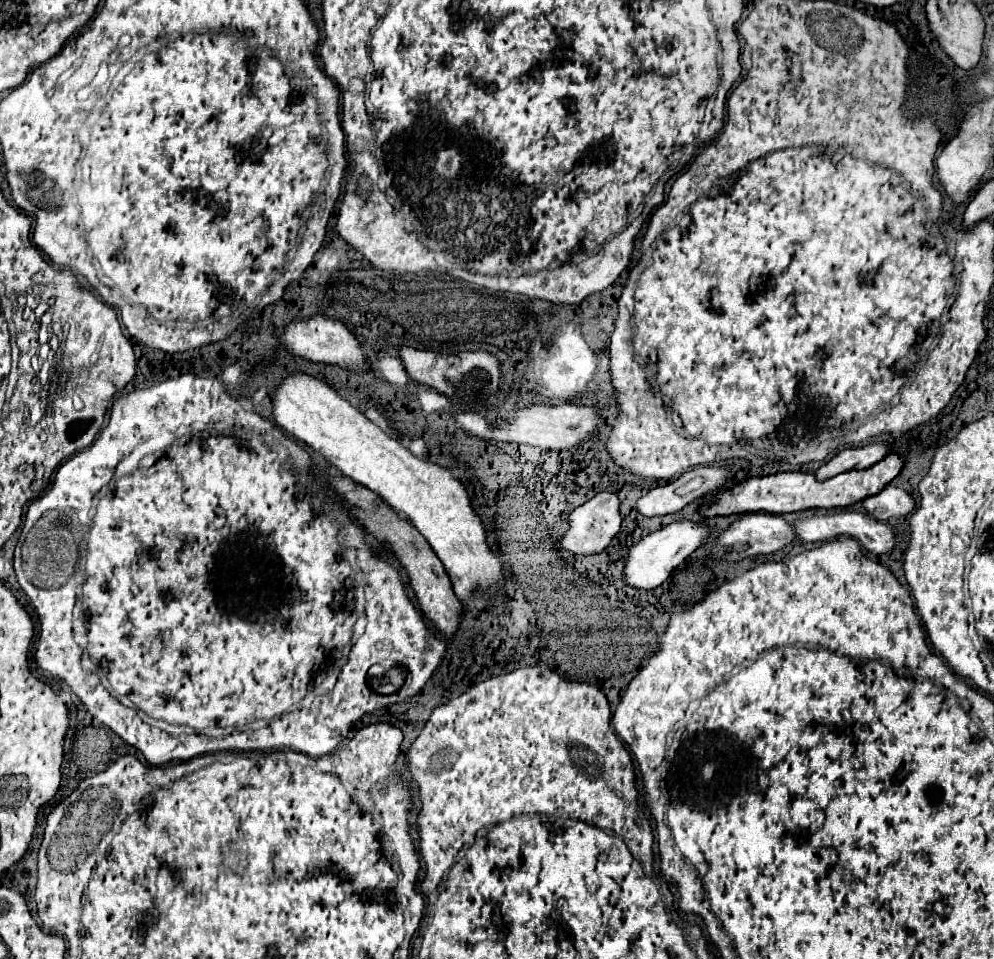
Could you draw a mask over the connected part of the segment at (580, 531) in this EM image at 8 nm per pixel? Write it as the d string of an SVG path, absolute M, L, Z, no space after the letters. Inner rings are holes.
M603 490L599 494L595 494L591 500L587 500L583 506L575 508L569 516L569 530L567 534L561 538L561 546L567 548L573 554L595 554L605 550L613 536L619 532L621 528L621 516L619 516L619 506L621 500L617 496L617 492L609 492Z

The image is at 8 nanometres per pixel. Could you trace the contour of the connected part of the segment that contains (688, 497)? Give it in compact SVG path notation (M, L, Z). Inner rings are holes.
M717 466L693 468L681 474L677 480L649 490L637 502L637 510L643 516L675 514L681 508L685 508L689 502L695 502L705 494L713 494L721 490L723 482L729 480L731 472L733 472L731 468L717 468Z

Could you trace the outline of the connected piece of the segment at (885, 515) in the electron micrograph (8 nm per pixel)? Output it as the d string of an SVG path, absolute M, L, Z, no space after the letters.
M891 484L885 486L879 494L865 498L863 504L865 504L867 512L881 522L885 522L889 518L907 516L915 510L915 498L909 492L905 492L903 488L891 486Z

